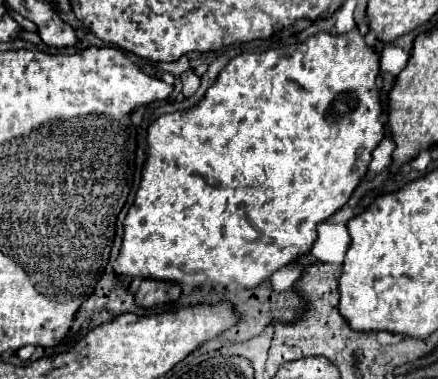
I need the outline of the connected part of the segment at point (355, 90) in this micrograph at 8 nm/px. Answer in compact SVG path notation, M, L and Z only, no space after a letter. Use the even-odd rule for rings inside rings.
M358 28L348 34L328 34L320 32L310 36L306 42L282 46L276 50L260 52L260 54L240 54L228 62L228 66L218 74L216 82L208 88L206 96L190 110L164 114L148 128L148 160L142 170L142 182L134 200L136 210L128 210L124 220L126 236L122 240L122 250L118 260L114 262L114 272L120 278L126 276L146 276L156 280L178 282L186 286L202 286L206 280L212 284L240 284L244 288L254 288L260 282L268 280L272 272L284 268L292 260L310 252L316 242L316 226L338 212L352 196L358 182L368 172L368 164L372 162L372 150L386 136L386 128L380 120L380 56L372 46L366 44L364 36Z

